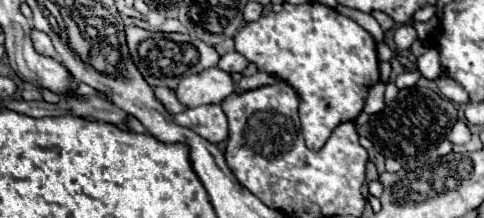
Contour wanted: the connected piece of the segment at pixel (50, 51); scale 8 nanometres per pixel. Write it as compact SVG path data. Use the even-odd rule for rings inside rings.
M33 31L33 33L31 33L31 41L33 41L33 47L35 47L37 53L47 55L47 57L55 57L55 59L57 59L57 51L53 49L53 43L51 43L51 39L49 39L47 33Z

